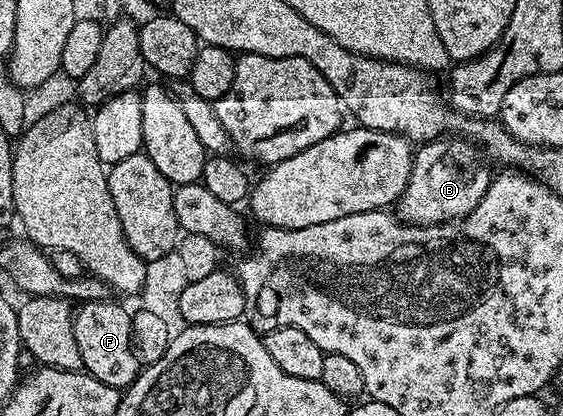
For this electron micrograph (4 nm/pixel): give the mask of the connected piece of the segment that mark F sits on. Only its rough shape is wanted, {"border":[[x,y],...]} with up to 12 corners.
{"border":[[117,300],[74,312],[82,370],[125,388],[140,373],[131,311]]}

